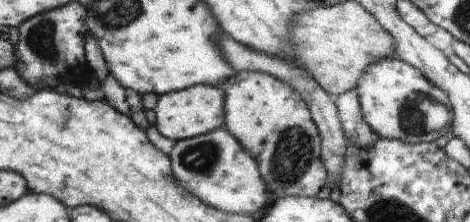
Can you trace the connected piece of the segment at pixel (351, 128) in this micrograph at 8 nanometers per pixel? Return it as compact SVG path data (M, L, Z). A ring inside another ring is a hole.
M356 89L340 94L333 101L348 142L359 148L371 148L379 136L363 118Z

